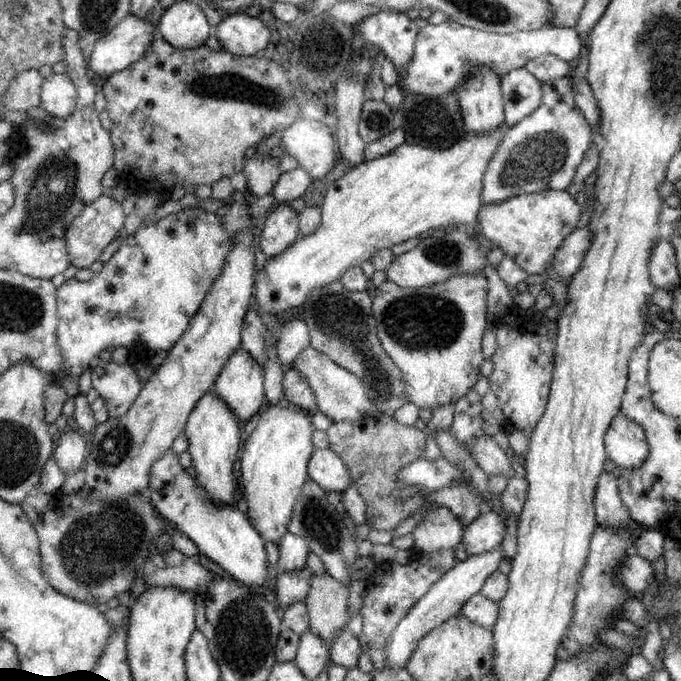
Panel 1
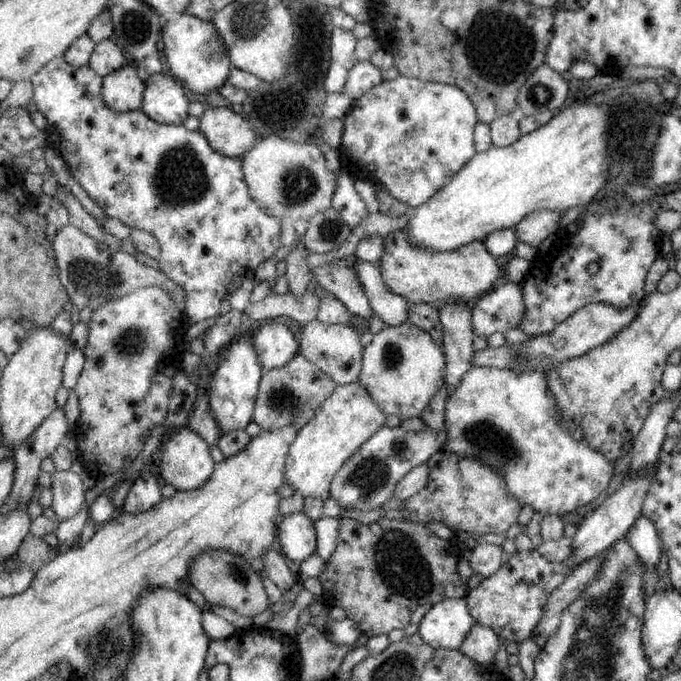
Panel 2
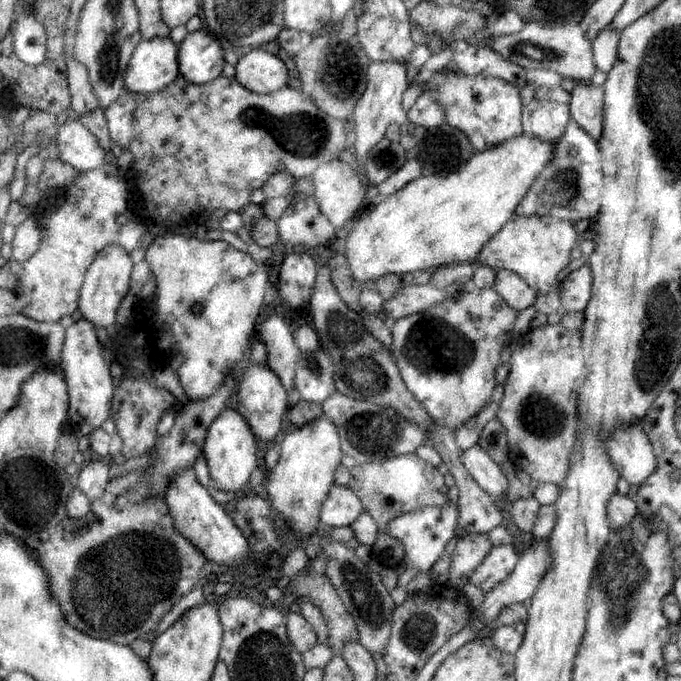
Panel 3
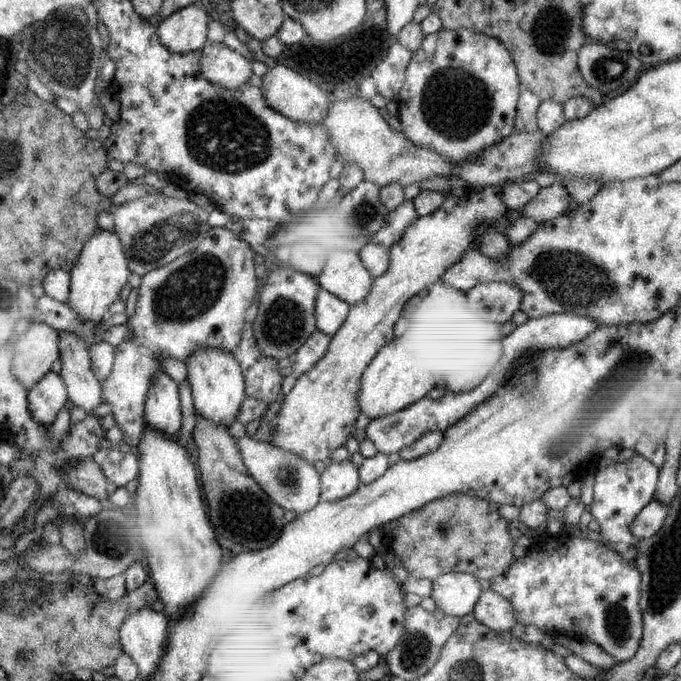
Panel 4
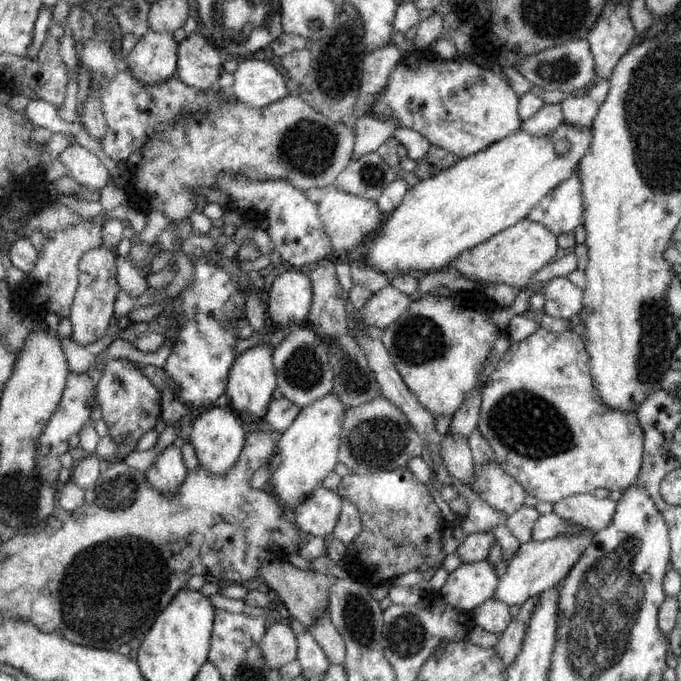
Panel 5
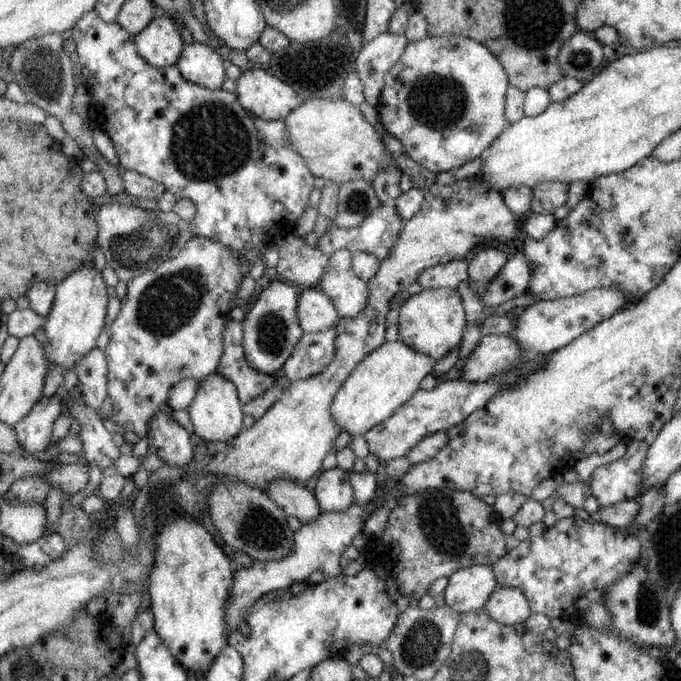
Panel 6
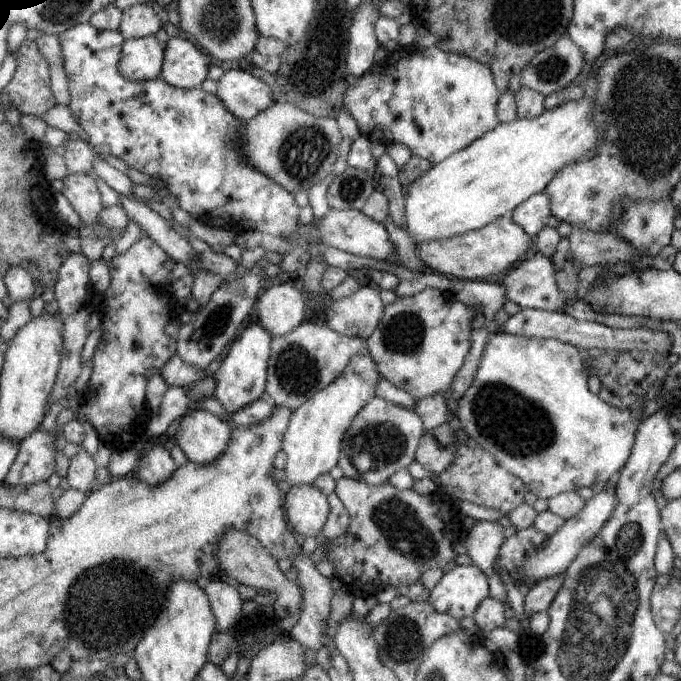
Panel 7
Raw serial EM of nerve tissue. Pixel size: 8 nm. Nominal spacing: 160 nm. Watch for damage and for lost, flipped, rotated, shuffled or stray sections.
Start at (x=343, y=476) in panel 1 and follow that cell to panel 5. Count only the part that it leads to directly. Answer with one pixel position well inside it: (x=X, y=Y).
(x=320, y=514)

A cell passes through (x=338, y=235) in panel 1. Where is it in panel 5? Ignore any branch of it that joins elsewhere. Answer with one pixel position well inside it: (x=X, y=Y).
(x=493, y=191)

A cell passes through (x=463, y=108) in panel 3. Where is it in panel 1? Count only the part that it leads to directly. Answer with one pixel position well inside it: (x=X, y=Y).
(x=484, y=110)

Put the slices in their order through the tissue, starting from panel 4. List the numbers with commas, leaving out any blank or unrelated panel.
4, 6, 2, 7, 5, 3, 1

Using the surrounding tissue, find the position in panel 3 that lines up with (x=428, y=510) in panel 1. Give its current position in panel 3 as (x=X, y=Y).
(x=451, y=541)

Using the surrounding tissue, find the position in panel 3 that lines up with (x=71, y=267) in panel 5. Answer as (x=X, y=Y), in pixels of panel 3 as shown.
(x=77, y=263)

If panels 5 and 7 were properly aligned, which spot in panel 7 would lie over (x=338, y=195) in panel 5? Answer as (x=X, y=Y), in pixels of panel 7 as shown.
(x=323, y=199)

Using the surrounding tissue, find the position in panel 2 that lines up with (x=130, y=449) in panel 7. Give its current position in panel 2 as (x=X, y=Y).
(x=119, y=487)

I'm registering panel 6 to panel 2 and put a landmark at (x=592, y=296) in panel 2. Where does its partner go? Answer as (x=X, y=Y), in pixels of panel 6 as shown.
(x=624, y=259)

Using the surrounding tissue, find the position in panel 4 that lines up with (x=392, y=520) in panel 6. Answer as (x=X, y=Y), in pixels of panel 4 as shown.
(x=390, y=520)

